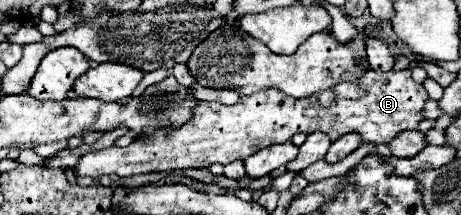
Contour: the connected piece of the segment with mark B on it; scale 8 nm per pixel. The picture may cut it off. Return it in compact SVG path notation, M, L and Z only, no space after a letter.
M368 70L358 82L336 84L324 92L316 92L306 98L292 98L280 90L266 88L252 96L244 96L234 106L220 102L202 102L194 108L194 118L182 128L156 130L150 136L138 136L132 144L120 148L110 146L104 150L88 152L80 156L74 166L76 176L90 176L98 180L104 174L132 176L144 172L204 168L220 162L230 164L234 160L246 160L254 152L290 140L296 132L326 132L332 140L346 132L360 132L364 142L386 144L388 138L404 130L416 130L422 120L422 108L428 94L422 84L412 82L410 70L402 72L374 72Z

